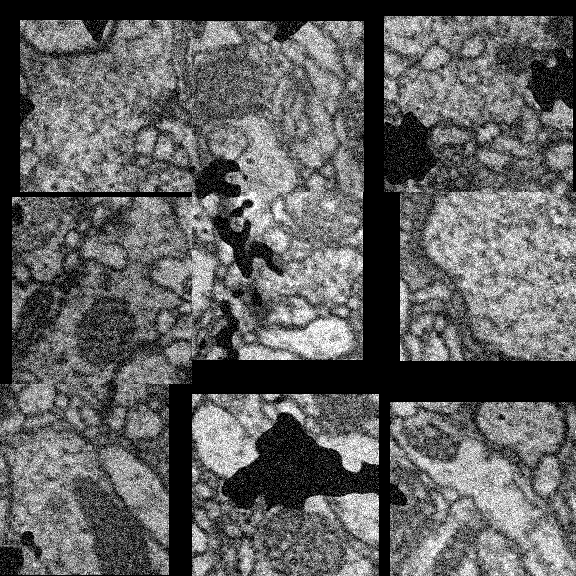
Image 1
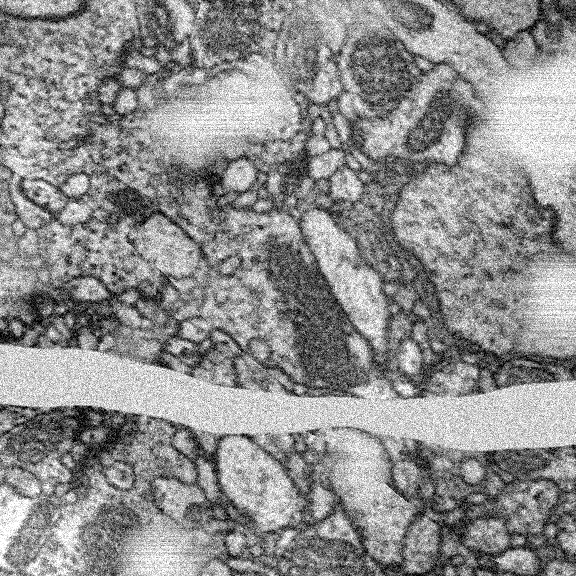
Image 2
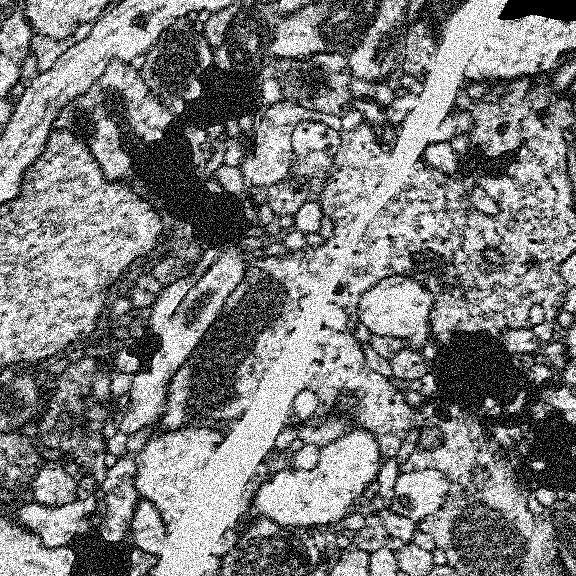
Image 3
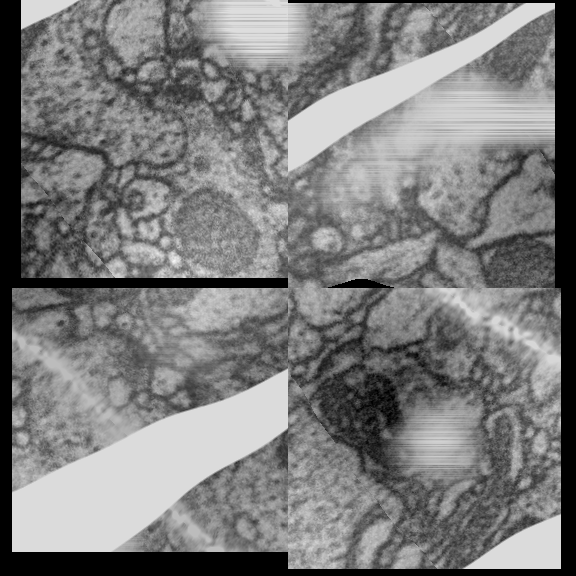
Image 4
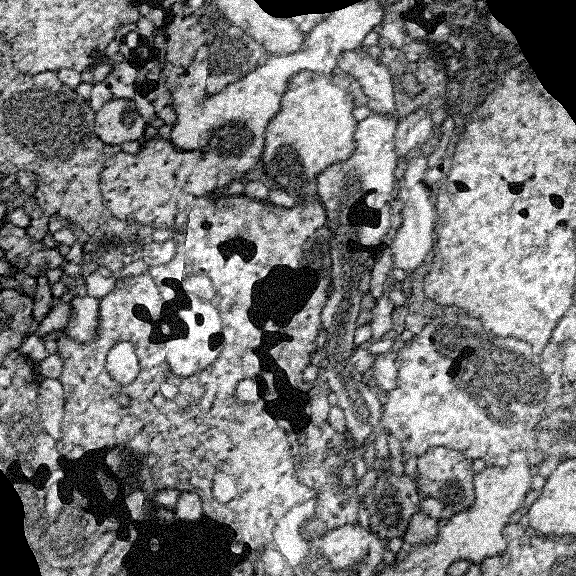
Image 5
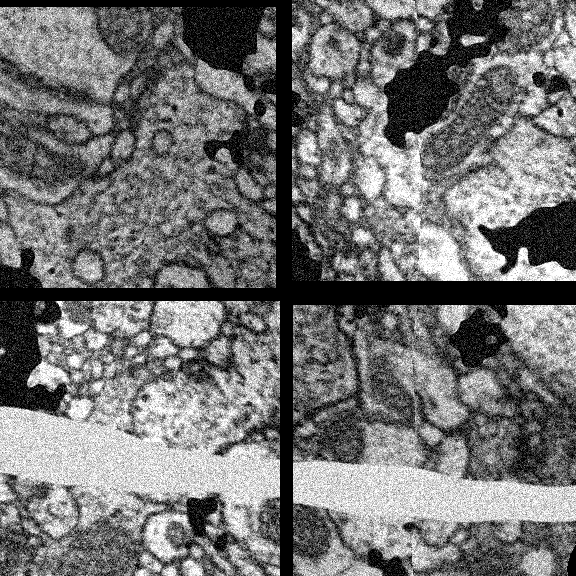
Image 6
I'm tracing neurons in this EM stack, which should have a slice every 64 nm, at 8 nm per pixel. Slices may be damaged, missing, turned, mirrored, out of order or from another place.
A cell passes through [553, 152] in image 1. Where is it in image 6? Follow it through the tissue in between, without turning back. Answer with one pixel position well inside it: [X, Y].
[161, 347]

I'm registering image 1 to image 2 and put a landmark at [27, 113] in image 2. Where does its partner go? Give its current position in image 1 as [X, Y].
[62, 162]

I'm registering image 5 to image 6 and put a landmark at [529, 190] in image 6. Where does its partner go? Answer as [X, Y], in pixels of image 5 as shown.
[517, 263]

